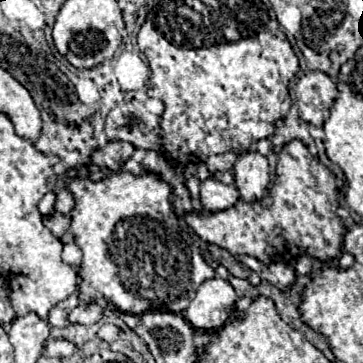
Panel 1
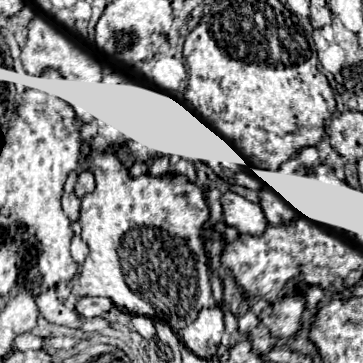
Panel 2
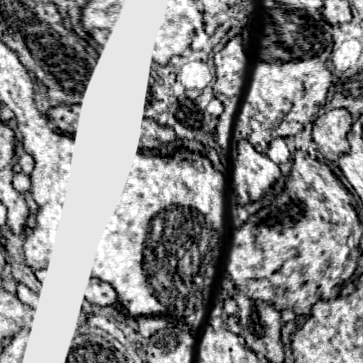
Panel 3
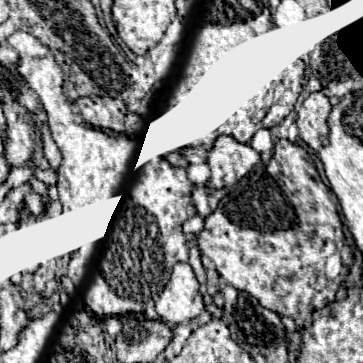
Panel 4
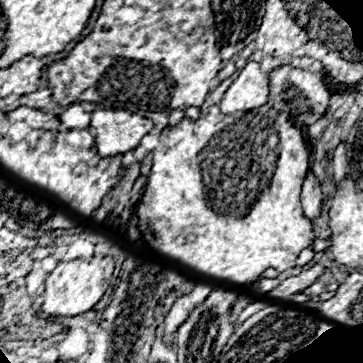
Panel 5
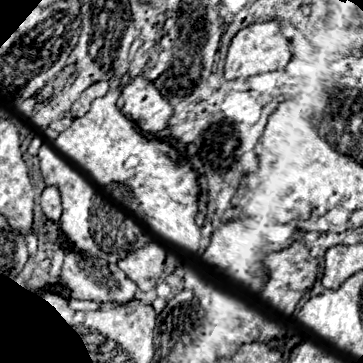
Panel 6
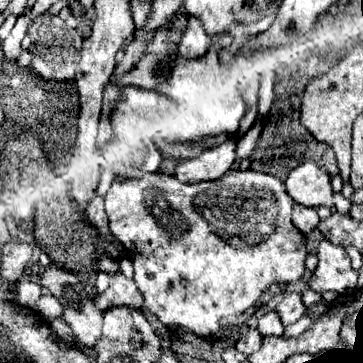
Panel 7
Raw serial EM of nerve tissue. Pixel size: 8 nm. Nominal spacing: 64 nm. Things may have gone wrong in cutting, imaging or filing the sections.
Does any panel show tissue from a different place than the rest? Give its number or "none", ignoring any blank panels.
7

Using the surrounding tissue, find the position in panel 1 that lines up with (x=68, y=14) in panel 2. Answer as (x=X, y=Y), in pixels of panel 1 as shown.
(x=25, y=28)

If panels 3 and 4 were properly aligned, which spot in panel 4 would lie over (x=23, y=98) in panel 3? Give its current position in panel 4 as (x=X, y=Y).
(x=56, y=89)

